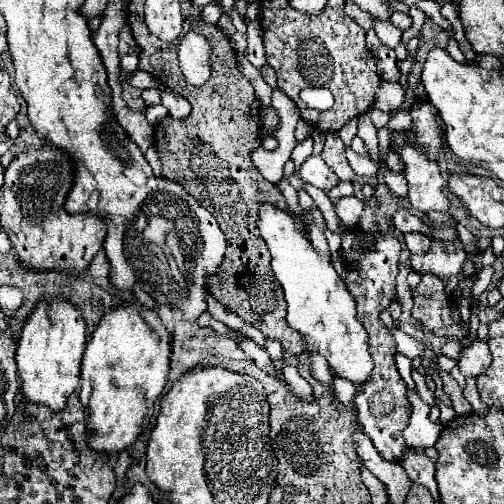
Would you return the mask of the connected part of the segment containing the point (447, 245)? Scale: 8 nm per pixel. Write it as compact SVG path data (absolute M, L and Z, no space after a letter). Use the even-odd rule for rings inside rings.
M433 241L433 247L429 251L431 259L411 259L409 267L411 271L425 275L431 273L439 277L441 281L447 281L449 277L457 277L463 271L463 265L467 261L467 255L463 251L461 241Z

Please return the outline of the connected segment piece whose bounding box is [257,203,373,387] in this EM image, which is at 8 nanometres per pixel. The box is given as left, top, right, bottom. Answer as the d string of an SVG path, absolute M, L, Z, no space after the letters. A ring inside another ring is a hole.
M265 203L259 207L257 225L271 251L273 273L285 291L289 327L315 341L317 351L329 361L335 377L347 379L357 387L365 385L373 371L373 359L367 351L367 331L357 321L353 297L333 269L329 257L317 255L311 241L305 239L301 217L291 217Z

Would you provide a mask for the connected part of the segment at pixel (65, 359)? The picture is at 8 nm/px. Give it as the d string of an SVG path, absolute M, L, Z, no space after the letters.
M41 301L23 325L17 343L17 373L21 377L21 389L29 403L45 405L53 413L67 407L67 397L79 387L81 357L85 351L85 321L71 303L65 301Z

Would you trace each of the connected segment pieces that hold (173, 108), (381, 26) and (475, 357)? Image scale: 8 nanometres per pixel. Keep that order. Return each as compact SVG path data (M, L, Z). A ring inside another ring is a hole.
M165 87L161 89L161 103L167 107L169 115L175 119L185 119L191 111L191 105L181 95L177 95L175 91L165 89Z
M379 21L375 23L375 31L381 39L381 43L389 45L389 47L397 47L401 43L401 29L397 29L395 25L391 25L391 21Z
M475 339L459 357L457 367L463 377L479 377L491 365L491 353L485 341Z

